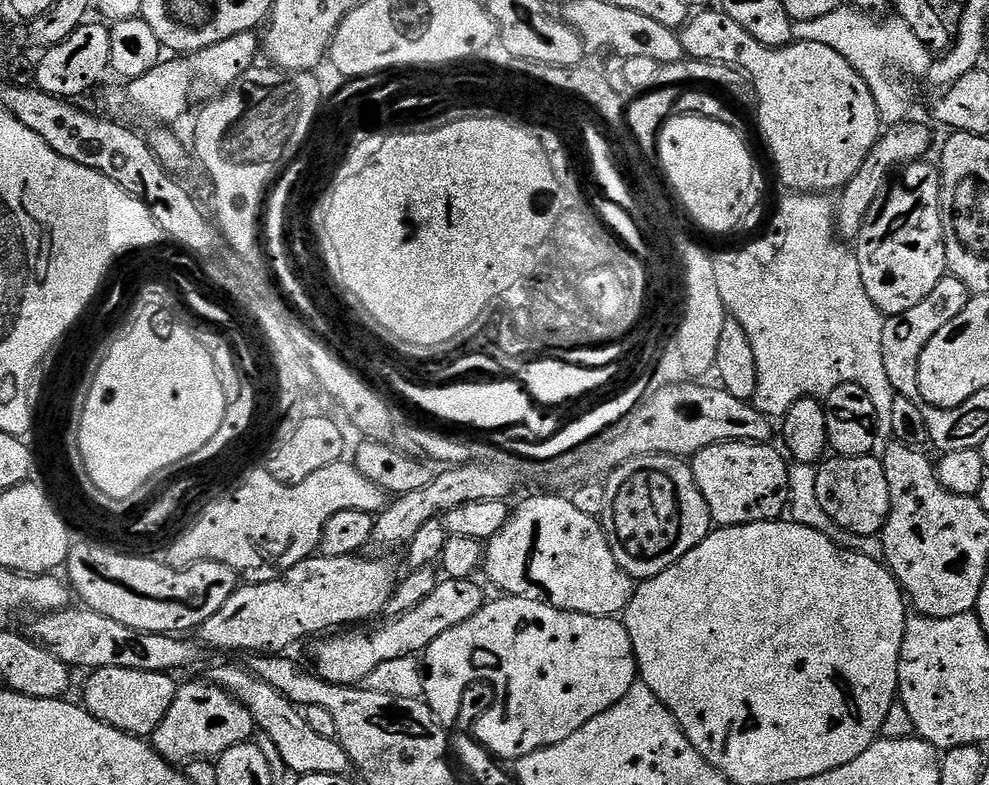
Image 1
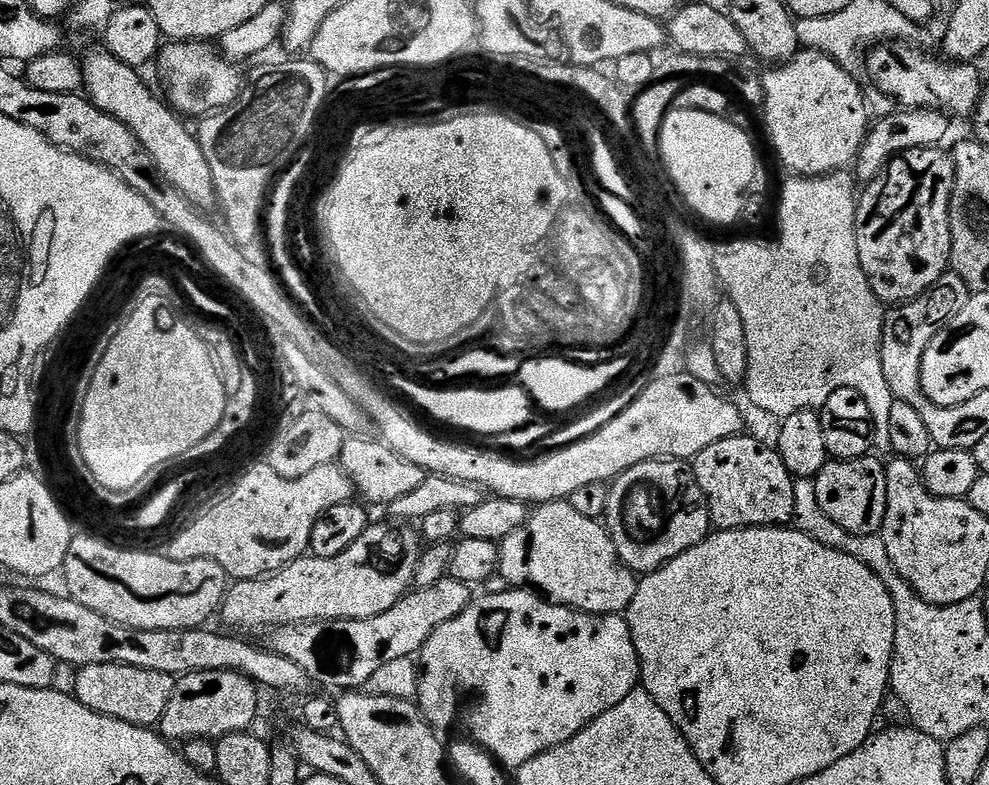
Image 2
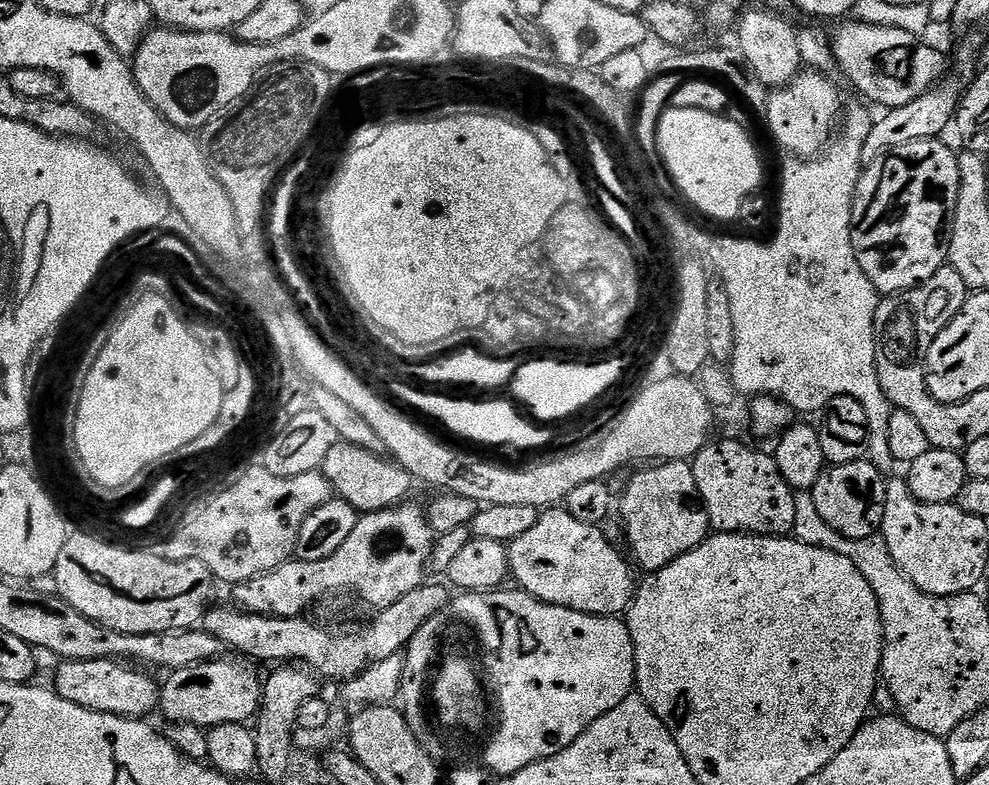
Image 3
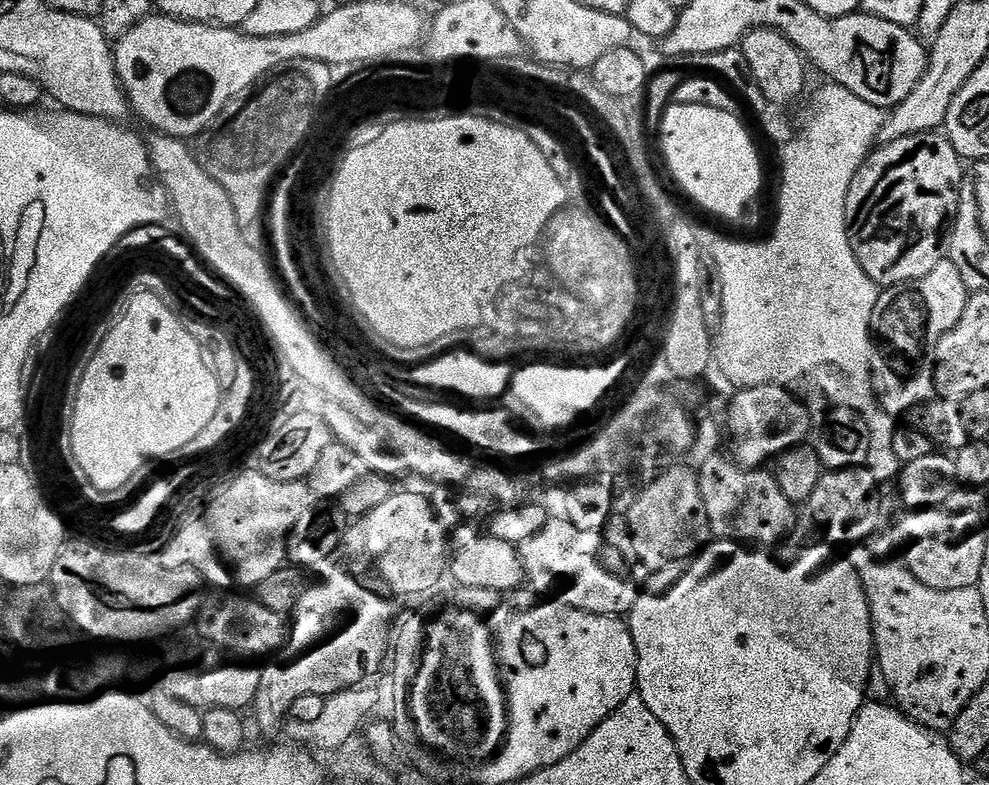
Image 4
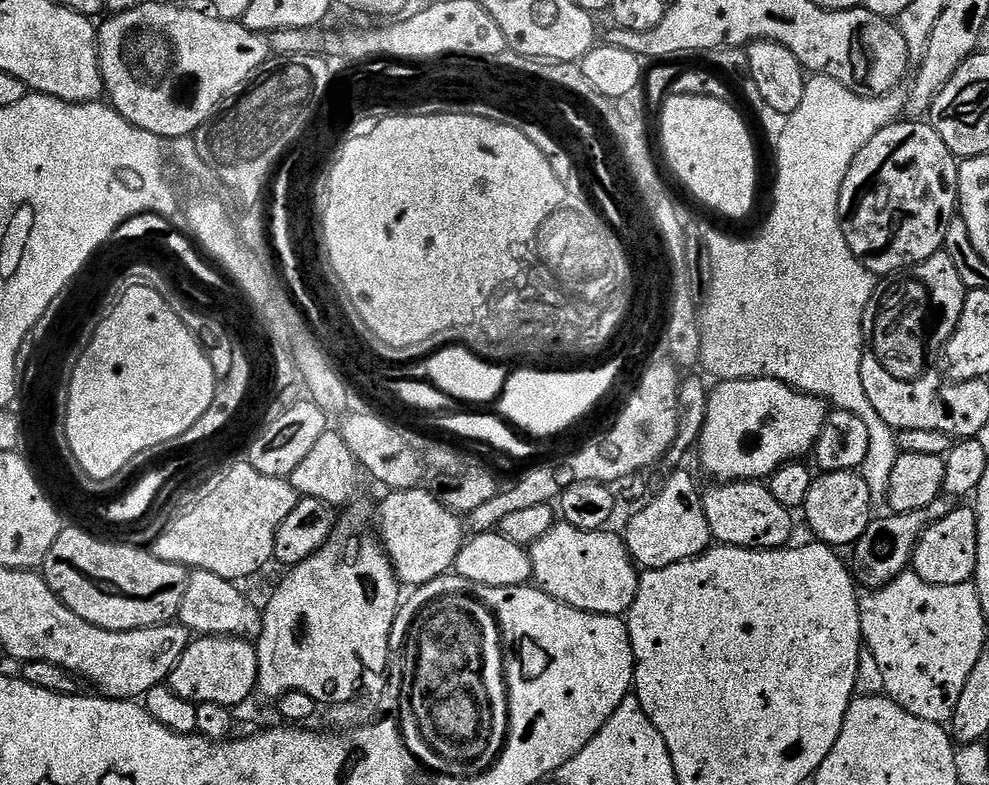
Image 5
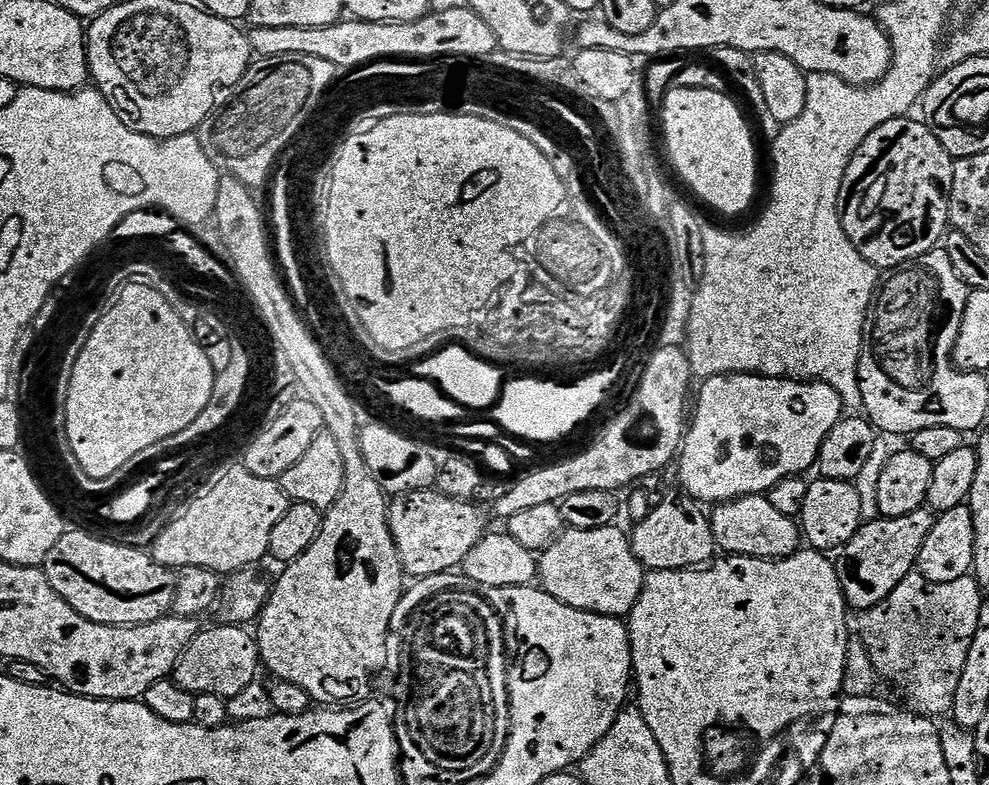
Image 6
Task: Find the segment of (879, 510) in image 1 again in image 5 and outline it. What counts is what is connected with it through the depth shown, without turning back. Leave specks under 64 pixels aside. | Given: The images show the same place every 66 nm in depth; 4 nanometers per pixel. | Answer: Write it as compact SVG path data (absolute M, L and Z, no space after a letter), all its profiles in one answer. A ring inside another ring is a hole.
M856 470L817 475L810 486L810 494L806 494L802 515L819 543L836 550L844 550L844 547L848 548L862 538L862 534L874 519L870 489L866 487L866 482Z

